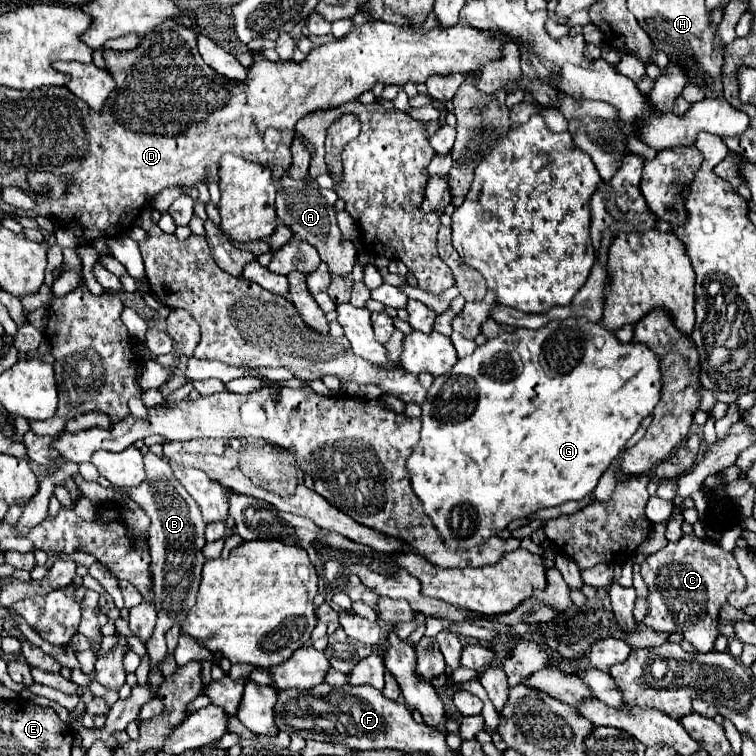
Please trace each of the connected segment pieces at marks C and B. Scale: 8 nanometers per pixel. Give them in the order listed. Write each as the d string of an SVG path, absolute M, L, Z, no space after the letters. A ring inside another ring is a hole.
M693 534L683 536L679 542L667 544L655 554L649 554L641 564L641 576L647 584L649 614L643 620L659 632L679 632L699 652L713 650L717 632L717 612L727 602L733 590L745 588L745 578L737 568L731 552L725 552L717 544L695 538Z
M153 452L145 454L145 472L147 478L135 487L103 488L97 482L85 481L78 473L73 480L81 489L83 495L95 503L104 503L112 500L116 492L122 490L124 494L131 496L133 502L137 502L145 514L151 520L149 526L149 552L151 552L151 574L153 574L153 586L155 586L155 610L157 610L157 626L147 642L147 652L151 656L151 672L149 682L153 688L159 688L163 682L163 674L155 668L159 660L165 658L167 646L165 646L165 632L181 624L185 620L185 614L195 606L195 596L201 582L201 570L203 570L203 546L205 546L205 522L201 518L199 506L195 500L187 494L187 490L179 484L179 480L173 476L167 462L163 462Z

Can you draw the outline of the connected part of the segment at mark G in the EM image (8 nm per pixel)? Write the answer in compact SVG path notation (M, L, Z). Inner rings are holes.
M567 318L567 324L559 322L549 322L547 326L539 330L529 330L529 328L519 328L513 332L501 332L497 338L487 340L487 344L479 346L473 356L461 358L449 374L441 374L441 378L435 378L427 398L421 406L421 438L417 446L413 448L411 456L407 458L407 470L411 476L411 488L421 500L423 514L433 522L437 534L441 536L443 542L451 538L451 528L449 528L449 514L455 506L461 508L463 520L461 528L455 534L457 540L465 544L465 548L481 546L487 542L487 538L499 534L509 526L509 522L517 518L527 518L533 516L541 508L553 508L569 500L583 500L587 494L593 492L597 486L601 474L611 466L611 462L619 456L619 452L625 450L627 440L637 432L641 420L649 416L655 408L655 404L661 398L661 372L659 372L659 358L653 354L647 346L643 344L621 344L609 330L605 330L599 324L591 324L585 318ZM517 354L519 360L523 362L521 372L513 368L513 364L505 364L509 356Z

